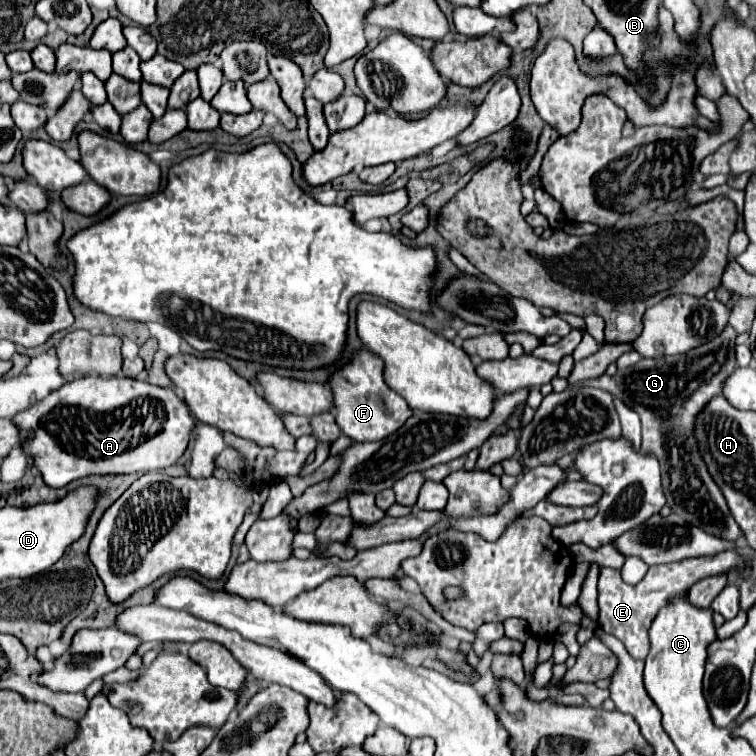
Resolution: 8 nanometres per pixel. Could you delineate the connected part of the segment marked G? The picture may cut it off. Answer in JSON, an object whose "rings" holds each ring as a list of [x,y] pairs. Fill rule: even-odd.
{"rings":[[[727,324],[717,338],[689,350],[687,354],[643,358],[629,370],[617,370],[615,376],[603,374],[601,378],[585,382],[623,400],[625,406],[639,414],[643,424],[641,450],[659,458],[663,492],[671,510],[681,514],[681,518],[687,522],[697,524],[707,534],[729,542],[739,542],[743,532],[733,520],[723,492],[707,472],[707,466],[699,454],[695,440],[695,420],[697,414],[701,414],[701,410],[711,402],[711,398],[721,396],[723,382],[735,370],[735,338],[737,332]]]}

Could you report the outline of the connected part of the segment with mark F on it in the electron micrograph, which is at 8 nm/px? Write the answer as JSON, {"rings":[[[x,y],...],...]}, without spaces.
{"rings":[[[361,350],[351,364],[331,376],[331,388],[335,394],[335,420],[341,426],[343,434],[353,442],[373,442],[383,440],[389,434],[397,432],[407,418],[413,414],[403,396],[385,384],[383,378],[383,360],[373,356],[369,350]]]}

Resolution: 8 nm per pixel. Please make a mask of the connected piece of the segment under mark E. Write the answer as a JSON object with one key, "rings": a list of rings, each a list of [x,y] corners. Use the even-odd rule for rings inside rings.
{"rings":[[[723,550],[723,552],[717,552],[713,556],[699,556],[699,558],[679,560],[673,564],[651,566],[647,576],[635,586],[625,584],[619,570],[602,568],[597,584],[601,626],[607,634],[617,636],[635,660],[645,660],[645,654],[649,650],[649,636],[647,636],[649,626],[651,626],[653,618],[657,616],[657,612],[661,610],[661,606],[665,606],[669,596],[687,592],[689,586],[693,586],[693,582],[707,578],[709,574],[723,574],[723,572],[731,572],[733,568],[741,570],[741,566],[743,566],[741,558],[735,550]]]}

